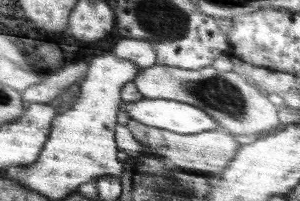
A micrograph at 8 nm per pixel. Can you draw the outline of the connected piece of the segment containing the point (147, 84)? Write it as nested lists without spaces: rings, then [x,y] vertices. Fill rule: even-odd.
[[[157,62],[154,66],[140,69],[133,84],[146,98],[185,102],[207,111],[222,128],[232,134],[262,134],[282,127],[276,106],[234,72],[219,73],[212,66],[188,70]]]

